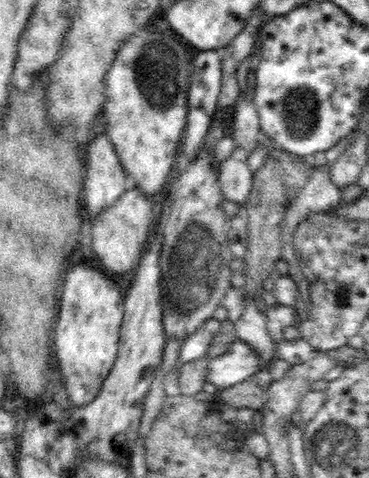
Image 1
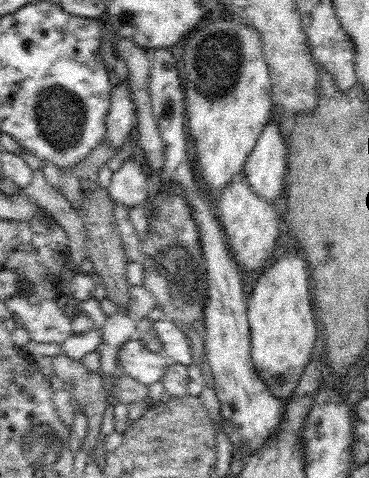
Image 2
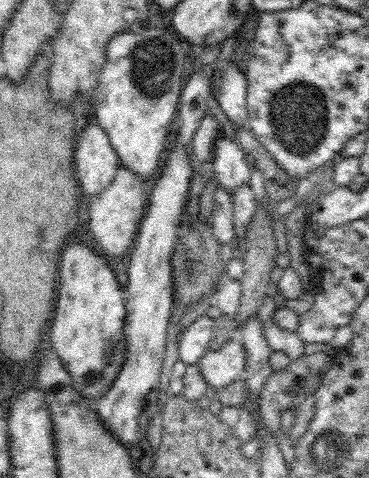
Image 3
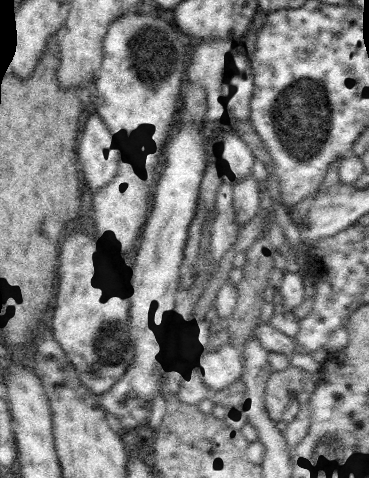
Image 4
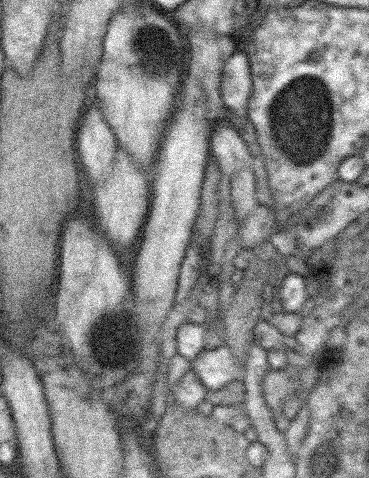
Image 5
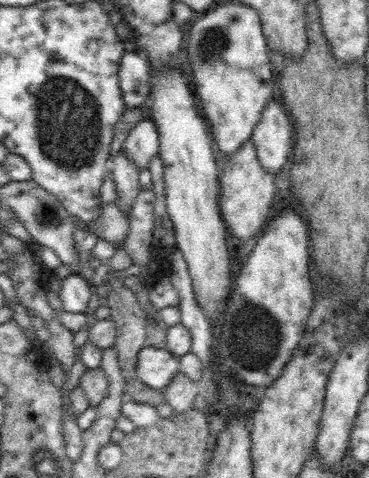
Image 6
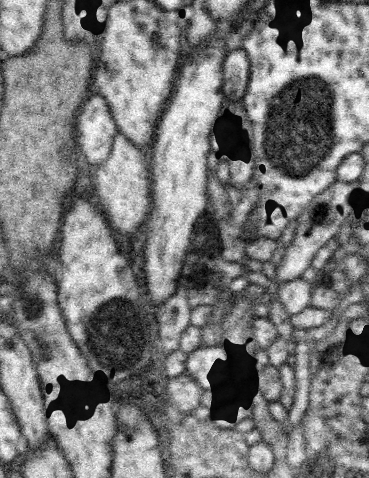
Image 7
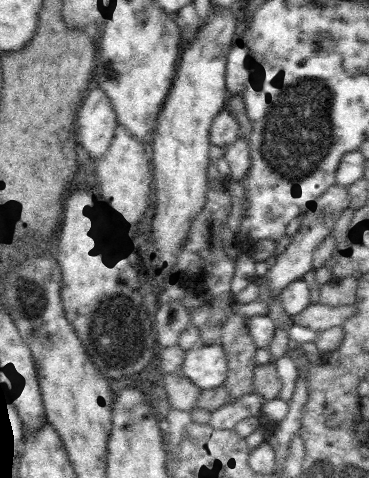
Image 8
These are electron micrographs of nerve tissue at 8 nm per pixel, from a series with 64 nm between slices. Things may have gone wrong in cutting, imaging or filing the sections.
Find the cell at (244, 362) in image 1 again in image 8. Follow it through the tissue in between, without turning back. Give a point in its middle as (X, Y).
(206, 365)

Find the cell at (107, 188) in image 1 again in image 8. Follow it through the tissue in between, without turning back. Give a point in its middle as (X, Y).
(97, 122)

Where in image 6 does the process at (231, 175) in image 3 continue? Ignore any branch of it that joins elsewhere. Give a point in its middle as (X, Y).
(142, 144)

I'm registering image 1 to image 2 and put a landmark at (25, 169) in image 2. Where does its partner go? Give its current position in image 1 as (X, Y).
(336, 168)

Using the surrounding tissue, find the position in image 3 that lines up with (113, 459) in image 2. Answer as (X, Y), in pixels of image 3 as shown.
(250, 465)

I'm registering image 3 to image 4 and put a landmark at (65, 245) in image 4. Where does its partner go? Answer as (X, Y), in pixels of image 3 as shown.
(65, 248)

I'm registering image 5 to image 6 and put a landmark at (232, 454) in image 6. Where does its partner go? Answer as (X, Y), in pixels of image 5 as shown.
(136, 454)

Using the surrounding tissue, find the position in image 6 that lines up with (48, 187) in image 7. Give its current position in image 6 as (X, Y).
(320, 187)

